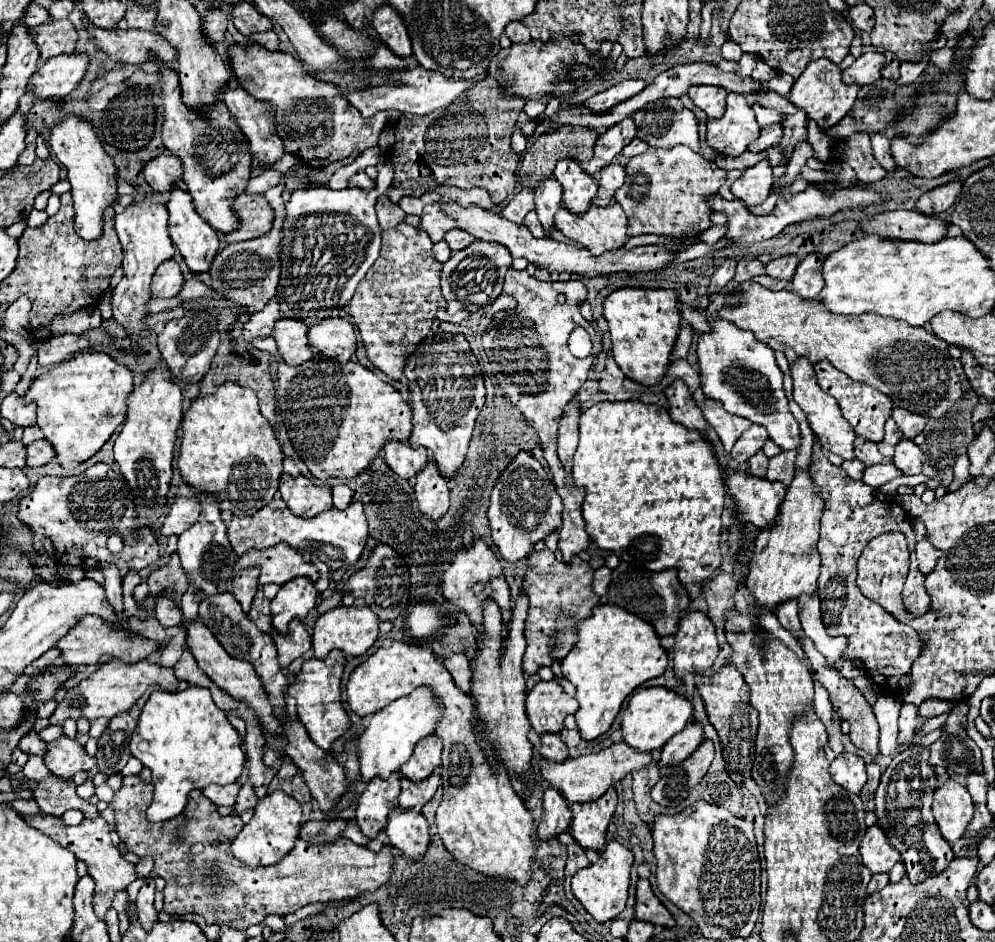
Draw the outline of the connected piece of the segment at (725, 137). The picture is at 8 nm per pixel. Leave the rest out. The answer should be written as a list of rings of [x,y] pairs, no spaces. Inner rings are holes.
[[[729,93],[725,115],[707,121],[707,141],[715,151],[739,157],[759,137],[759,129],[749,101],[739,93]]]

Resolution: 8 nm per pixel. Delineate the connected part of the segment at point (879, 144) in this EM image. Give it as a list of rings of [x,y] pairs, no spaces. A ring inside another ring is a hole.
[[[873,133],[871,135],[871,143],[873,143],[873,155],[875,159],[881,163],[881,167],[887,167],[889,171],[895,171],[895,161],[891,157],[891,151],[889,151],[889,137],[887,135],[881,135],[881,133]]]

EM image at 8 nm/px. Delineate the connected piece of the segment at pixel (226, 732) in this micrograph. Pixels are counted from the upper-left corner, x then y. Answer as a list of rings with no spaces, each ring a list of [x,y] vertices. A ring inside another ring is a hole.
[[[191,685],[183,691],[173,691],[173,693],[153,691],[141,711],[129,749],[131,749],[131,755],[137,757],[153,773],[155,793],[153,793],[153,803],[147,809],[147,819],[151,823],[177,817],[185,809],[187,795],[191,789],[205,789],[211,783],[217,783],[217,785],[235,783],[241,777],[245,769],[245,761],[247,761],[245,751],[241,749],[241,739],[239,739],[237,729],[229,723],[225,711],[221,711],[215,705],[215,701],[211,699],[211,691],[197,685]]]

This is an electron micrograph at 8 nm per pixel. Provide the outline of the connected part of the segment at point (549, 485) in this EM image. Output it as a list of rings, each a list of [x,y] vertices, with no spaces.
[[[519,451],[499,475],[497,485],[491,491],[489,525],[501,557],[509,563],[527,557],[539,539],[545,539],[551,531],[561,527],[561,511],[561,497],[557,495],[549,473],[531,453]]]

